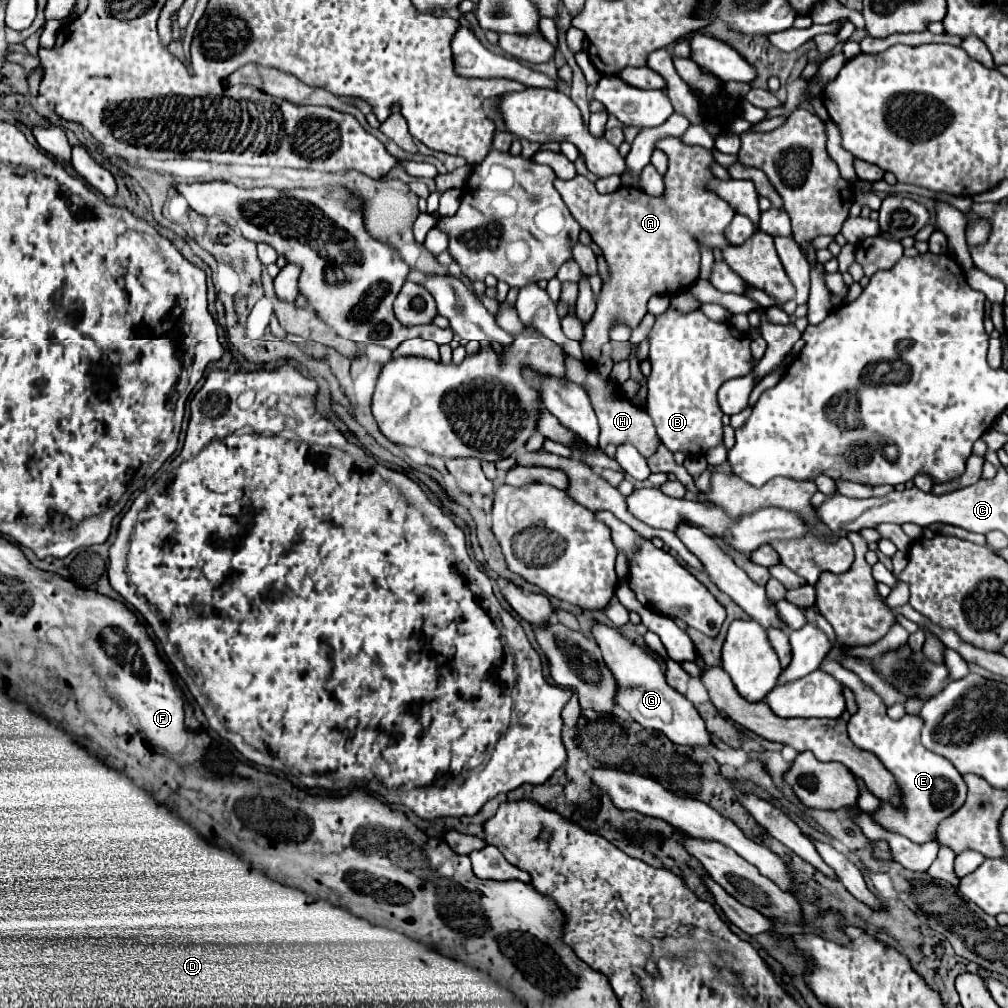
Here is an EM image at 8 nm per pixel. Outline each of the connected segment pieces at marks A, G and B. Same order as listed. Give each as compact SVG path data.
M675 137L661 139L657 149L669 155L669 175L663 175L665 191L659 197L645 195L645 191L623 191L623 187L601 195L583 175L575 175L569 181L555 181L555 189L567 209L601 247L611 271L611 281L603 283L593 319L583 323L581 349L589 365L599 361L599 351L609 341L613 325L621 323L635 329L647 313L651 295L671 295L697 279L701 247L723 249L731 245L725 239L725 227L731 223L735 211L717 193L707 189L709 181L715 179L711 171L715 163L711 149L685 145Z
M595 625L593 635L597 645L601 647L603 661L607 667L613 671L617 685L619 685L619 695L617 695L617 705L627 711L637 723L641 723L645 729L657 729L665 733L673 743L677 745L687 745L687 747L709 747L711 735L705 727L705 721L697 713L695 705L675 691L673 687L667 685L665 673L657 665L657 661L651 657L649 651L641 649L629 639L623 639L615 629L609 629L605 625Z
M675 309L665 311L657 317L651 329L651 375L647 377L647 411L653 419L657 435L669 451L679 451L683 455L701 455L711 447L723 445L723 411L717 403L717 389L727 379L745 375L753 367L753 355L749 351L749 335L737 331L729 321L711 321L699 309L681 315Z

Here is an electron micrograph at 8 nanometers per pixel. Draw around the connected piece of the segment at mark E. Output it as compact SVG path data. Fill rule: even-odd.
M825 661L825 663L821 663L821 669L829 675L833 675L839 683L845 683L849 689L853 689L859 709L847 723L849 739L857 747L861 747L865 751L873 751L875 755L885 753L885 755L877 755L877 757L881 759L881 763L885 763L887 771L893 771L893 777L897 779L897 785L901 787L901 795L905 795L905 811L897 811L897 807L885 807L885 803L881 803L879 809L875 813L871 813L871 817L885 831L899 833L899 835L911 839L913 843L931 841L937 825L943 819L947 819L949 815L953 815L953 811L957 811L965 803L967 785L965 785L961 773L953 767L953 763L949 763L949 759L945 759L937 753L931 753L921 745L921 727L923 727L921 717L907 715L901 721L893 721L887 717L887 713L885 713L887 707L883 705L883 701L853 671L845 669L837 661Z

